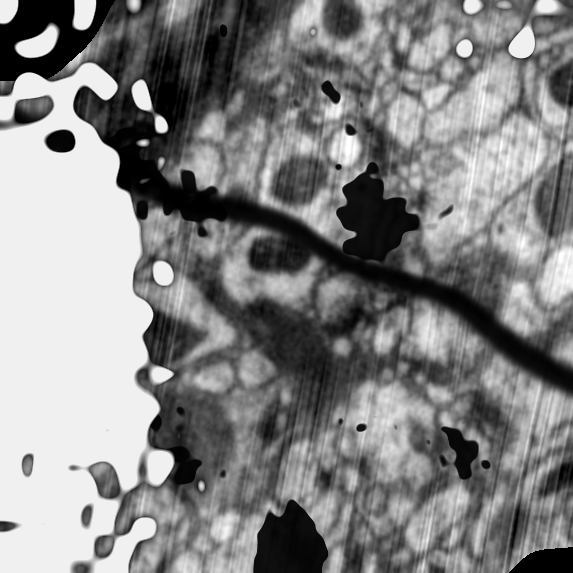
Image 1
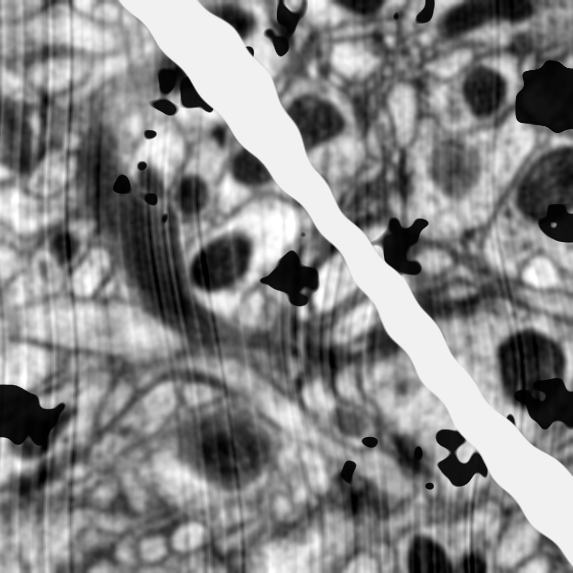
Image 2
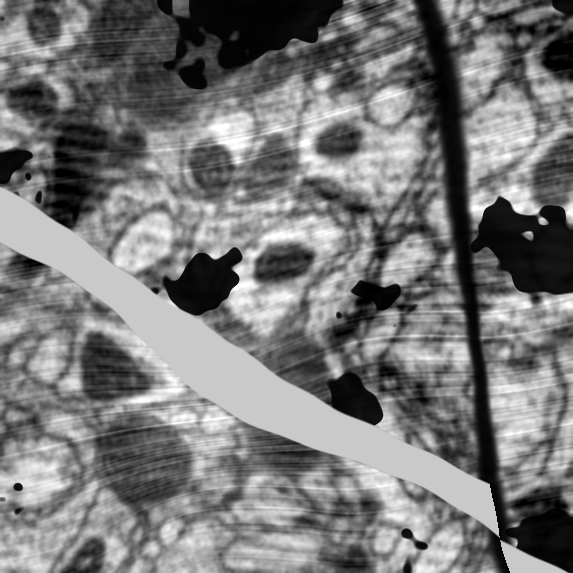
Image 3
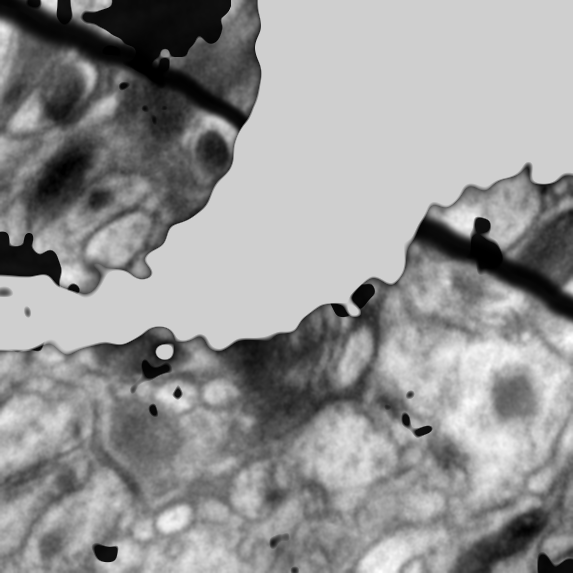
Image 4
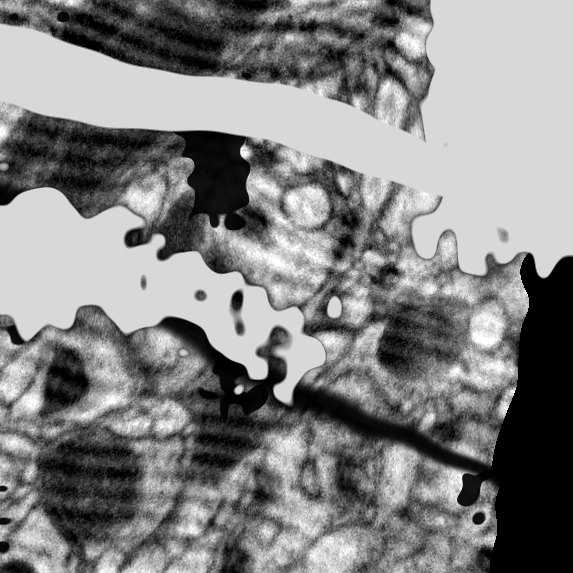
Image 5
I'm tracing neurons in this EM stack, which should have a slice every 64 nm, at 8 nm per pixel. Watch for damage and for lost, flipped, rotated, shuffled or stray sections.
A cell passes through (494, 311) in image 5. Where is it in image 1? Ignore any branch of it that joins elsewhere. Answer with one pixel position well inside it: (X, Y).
(557, 279)

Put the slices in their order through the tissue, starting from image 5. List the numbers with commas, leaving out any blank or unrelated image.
5, 3, 1, 4, 2

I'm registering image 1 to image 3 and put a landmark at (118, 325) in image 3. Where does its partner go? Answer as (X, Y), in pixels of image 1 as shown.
(143, 287)

